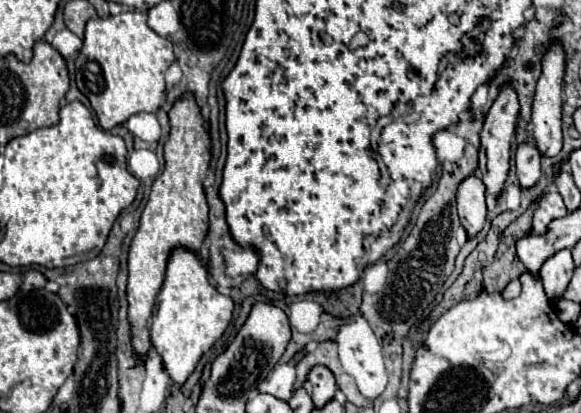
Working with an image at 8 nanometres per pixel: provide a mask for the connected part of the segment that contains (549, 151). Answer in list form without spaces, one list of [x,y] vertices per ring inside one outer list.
[[[551,45],[547,55],[543,57],[543,73],[537,83],[537,93],[533,101],[533,113],[531,113],[531,123],[533,123],[533,143],[539,149],[541,155],[545,157],[555,157],[561,147],[561,105],[563,105],[563,75],[565,75],[565,55],[561,45]]]

